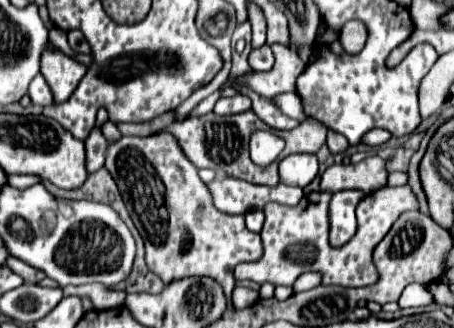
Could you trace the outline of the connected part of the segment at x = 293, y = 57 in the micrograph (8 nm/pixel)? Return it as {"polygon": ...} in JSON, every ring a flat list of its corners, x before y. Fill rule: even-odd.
{"polygon":[[272,45,272,53,276,57,276,63,270,71,244,75,240,81,248,83,256,93,264,97,276,97,280,93,296,91,296,79,306,69,304,61,292,47,286,45]]}

